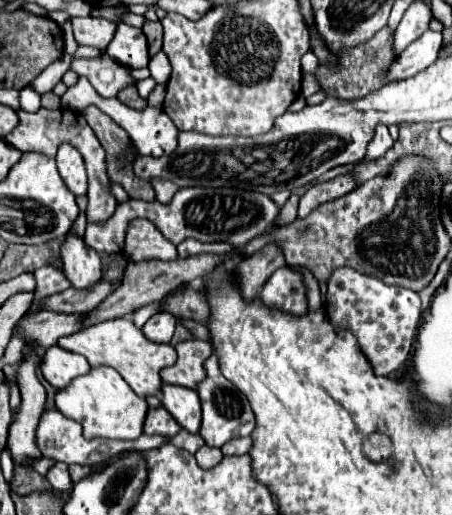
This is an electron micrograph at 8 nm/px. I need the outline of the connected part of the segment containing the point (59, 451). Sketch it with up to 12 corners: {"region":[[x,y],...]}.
{"region":[[57,409],[41,413],[35,443],[43,457],[97,465],[123,449],[147,451],[165,437],[91,439]]}

